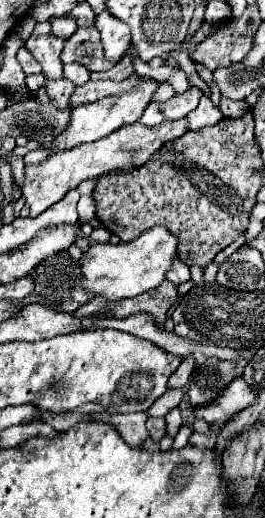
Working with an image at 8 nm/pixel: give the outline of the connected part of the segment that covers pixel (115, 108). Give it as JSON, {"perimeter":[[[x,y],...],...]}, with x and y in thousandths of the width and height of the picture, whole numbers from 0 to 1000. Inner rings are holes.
{"perimeter":[[[532,153],[532,160],[517,168],[502,168],[494,176],[472,176],[457,183],[411,183],[411,187],[389,187],[358,199],[328,199],[328,203],[298,203],[283,210],[268,210],[268,241],[260,249],[245,249],[245,257],[230,264],[215,264],[215,272],[185,276],[185,280],[155,280],[155,288],[140,292],[117,292],[94,299],[94,319],[147,319],[155,311],[177,307],[185,299],[185,288],[200,292],[245,292],[245,288],[275,288],[306,276],[336,276],[336,272],[366,272],[381,264],[404,264],[411,257],[457,249],[464,241],[494,241],[494,237],[517,237],[547,214],[547,207],[570,199],[577,191],[577,180],[600,172],[600,156],[585,153]]]}

